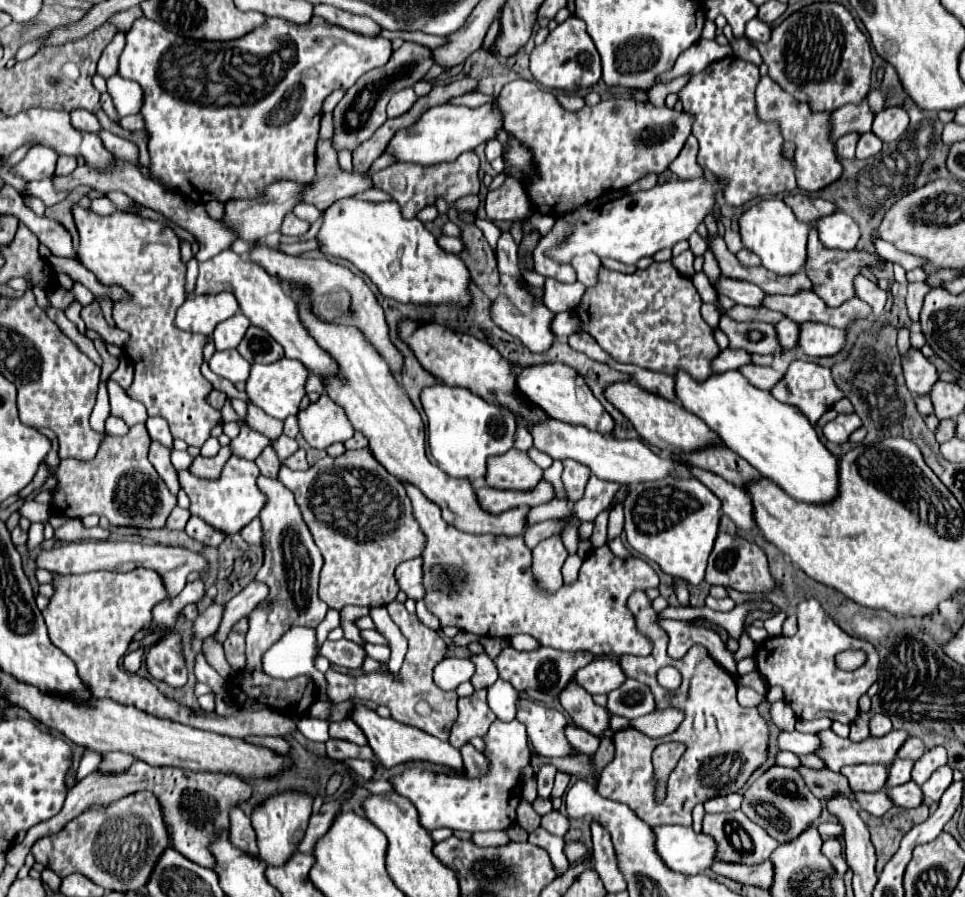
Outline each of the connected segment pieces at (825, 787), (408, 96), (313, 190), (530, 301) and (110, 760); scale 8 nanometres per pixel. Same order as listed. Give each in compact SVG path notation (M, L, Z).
M802 766L800 772L804 774L804 780L806 780L808 788L820 800L836 796L840 792L842 796L848 796L850 802L854 802L854 792L850 790L848 780L842 774L836 774L836 772L828 770L828 768L826 770L812 770L812 768L806 768L806 766Z
M404 88L404 90L396 92L392 96L392 100L388 102L388 118L398 118L398 116L406 114L414 106L416 100L418 100L418 96L414 94L412 88Z
M318 140L316 178L304 190L304 202L326 210L332 202L374 188L370 176L348 174L338 166L332 140Z
M502 232L502 236L498 238L496 260L498 260L498 270L500 270L500 286L498 286L500 292L492 300L492 306L490 306L492 322L496 322L496 326L502 328L504 332L520 338L522 344L530 348L532 352L548 350L548 346L552 346L554 342L554 334L550 330L550 322L554 314L544 304L534 304L534 298L528 296L524 288L518 286L518 280L522 280L522 274L518 268L518 244L514 242L510 232Z
M112 752L104 756L104 762L100 764L98 770L108 770L108 772L116 772L116 770L126 770L136 758L132 754L126 752Z

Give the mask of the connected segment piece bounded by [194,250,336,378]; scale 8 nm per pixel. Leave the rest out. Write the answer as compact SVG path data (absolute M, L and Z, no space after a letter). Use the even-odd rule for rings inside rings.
M224 250L218 256L200 264L194 294L218 294L222 290L234 292L234 288L236 288L236 298L238 298L242 314L254 326L266 330L284 348L286 358L296 358L296 360L304 362L304 366L308 366L308 370L320 378L326 378L328 374L336 374L336 362L332 362L328 358L328 354L324 354L324 350L320 350L316 340L304 330L304 326L298 318L296 302L284 292L280 282L276 282L262 266L248 262L246 258L234 254L232 250Z

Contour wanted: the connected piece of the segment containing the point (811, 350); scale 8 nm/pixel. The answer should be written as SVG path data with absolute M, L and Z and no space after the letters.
M804 322L804 334L800 334L800 346L808 356L822 358L834 356L846 346L846 332L830 326L820 326L816 322Z

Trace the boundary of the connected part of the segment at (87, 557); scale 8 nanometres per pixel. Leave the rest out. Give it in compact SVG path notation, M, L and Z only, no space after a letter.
M72 542L64 544L60 548L52 548L42 552L36 558L36 568L44 568L48 572L58 572L58 574L86 574L94 570L112 570L112 572L126 572L128 568L152 568L156 570L162 578L164 584L168 586L168 594L176 596L182 592L186 586L186 576L190 572L206 574L208 572L208 560L182 546L158 546L158 544L132 544L132 542Z

